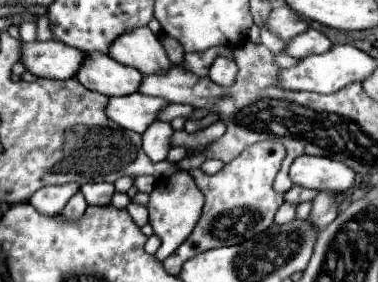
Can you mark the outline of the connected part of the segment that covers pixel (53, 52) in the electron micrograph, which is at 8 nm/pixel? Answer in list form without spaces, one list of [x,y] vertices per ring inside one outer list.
[[[34,41],[22,45],[20,61],[36,77],[46,79],[70,79],[78,73],[86,53],[78,51],[62,41]]]

